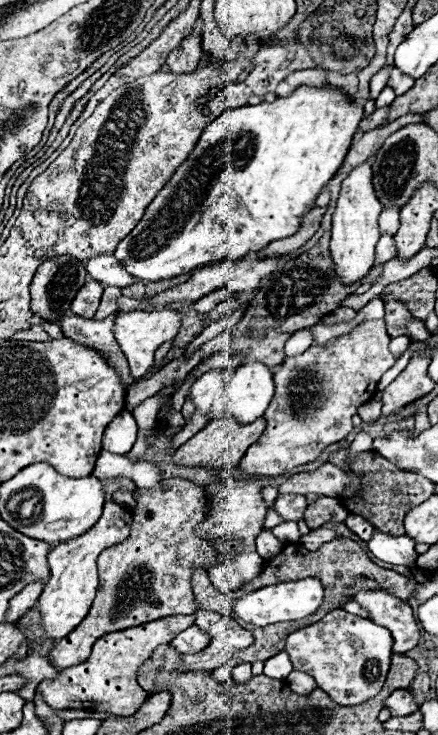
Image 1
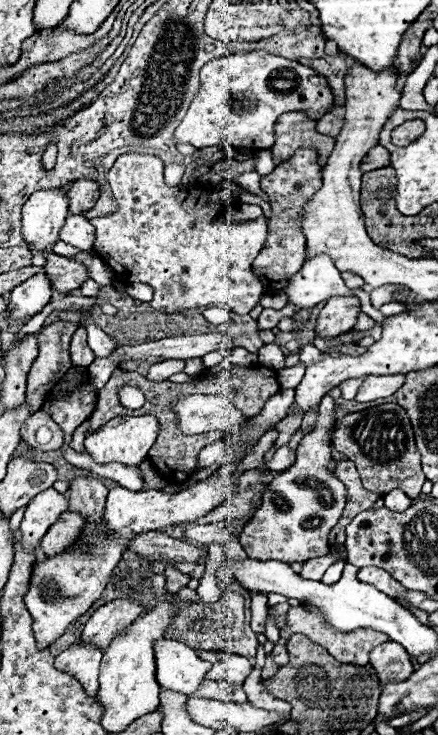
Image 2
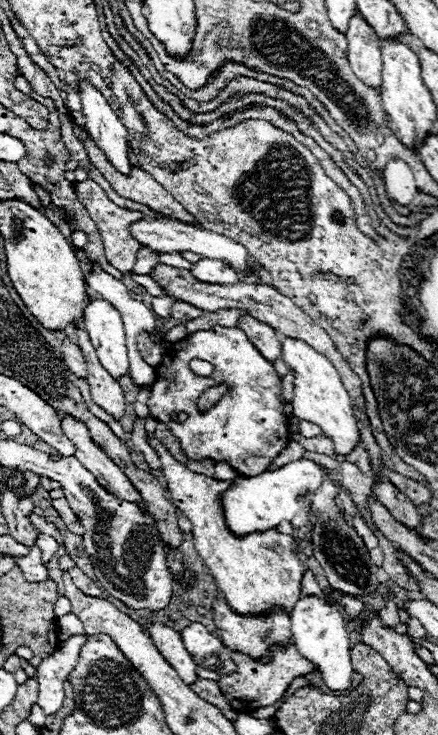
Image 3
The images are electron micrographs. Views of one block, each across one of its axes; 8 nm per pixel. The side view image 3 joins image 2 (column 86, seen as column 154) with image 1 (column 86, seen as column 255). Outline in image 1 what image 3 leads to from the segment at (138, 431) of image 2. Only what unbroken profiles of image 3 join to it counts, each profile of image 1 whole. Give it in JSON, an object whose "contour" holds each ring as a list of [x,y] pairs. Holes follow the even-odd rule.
{"contour":[[[106,500],[102,518],[86,534],[72,538],[70,542],[62,542],[50,550],[50,554],[48,554],[50,578],[38,600],[46,636],[60,640],[62,636],[70,634],[84,620],[84,616],[90,610],[90,604],[96,596],[96,588],[98,588],[98,568],[96,568],[98,554],[104,548],[126,540],[130,536],[130,528],[132,528],[132,510],[122,508],[112,500]]]}

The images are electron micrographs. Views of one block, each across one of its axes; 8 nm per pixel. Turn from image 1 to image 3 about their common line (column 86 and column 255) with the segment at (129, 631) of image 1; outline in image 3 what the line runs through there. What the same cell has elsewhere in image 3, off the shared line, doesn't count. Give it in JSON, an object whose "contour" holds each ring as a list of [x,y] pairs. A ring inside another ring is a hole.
{"contour":[[[288,644],[288,646],[272,646],[272,660],[270,662],[260,662],[260,660],[254,660],[242,652],[232,652],[232,660],[236,664],[236,672],[228,674],[228,676],[222,676],[218,680],[218,686],[224,694],[224,698],[228,700],[228,704],[240,712],[240,714],[250,714],[254,712],[256,708],[260,706],[270,706],[274,702],[278,702],[284,692],[288,690],[288,686],[292,684],[294,678],[298,676],[304,676],[308,672],[312,672],[316,666],[306,660],[304,656],[298,654],[296,646],[294,644]]]}

